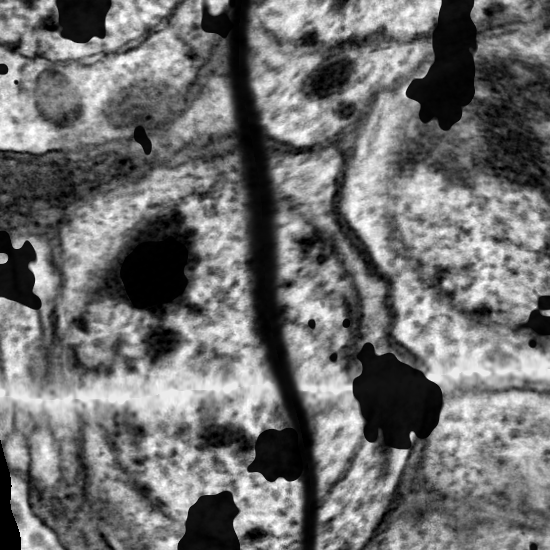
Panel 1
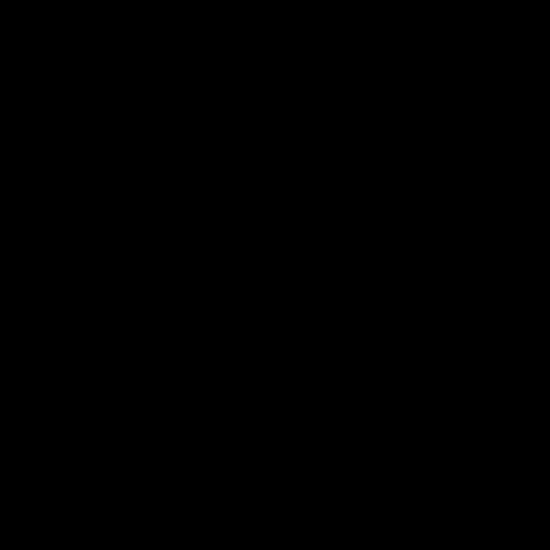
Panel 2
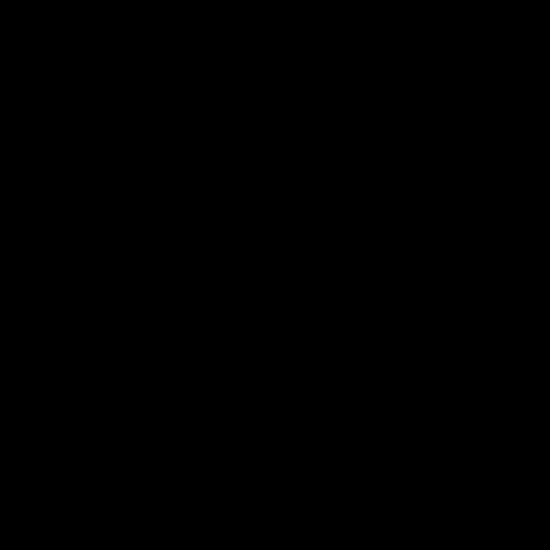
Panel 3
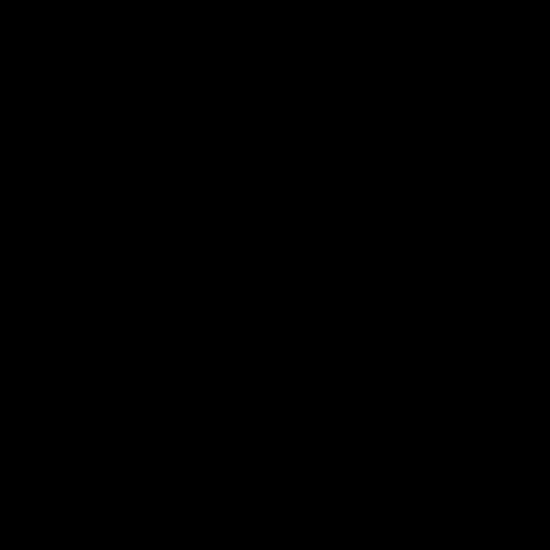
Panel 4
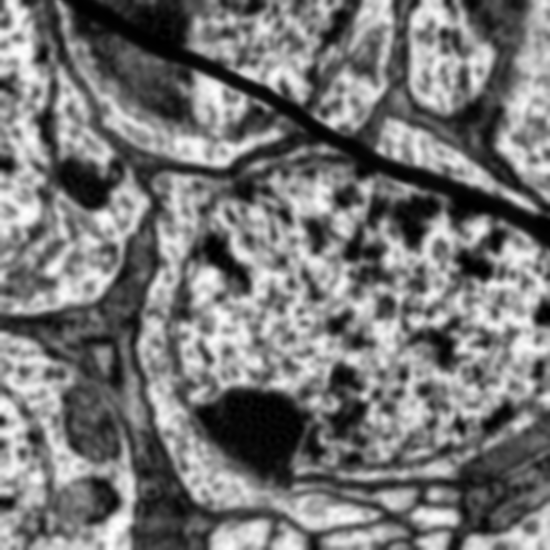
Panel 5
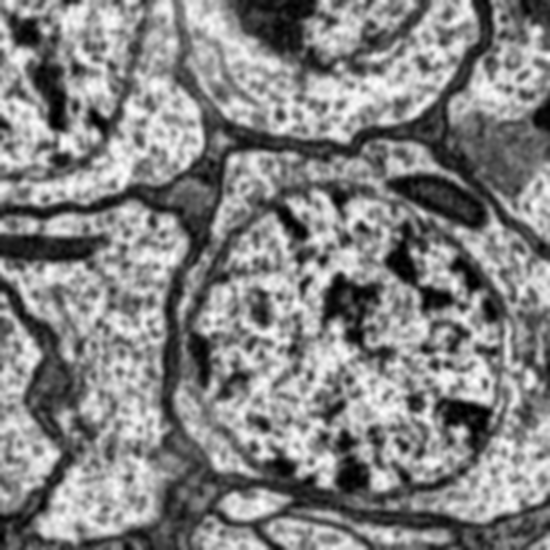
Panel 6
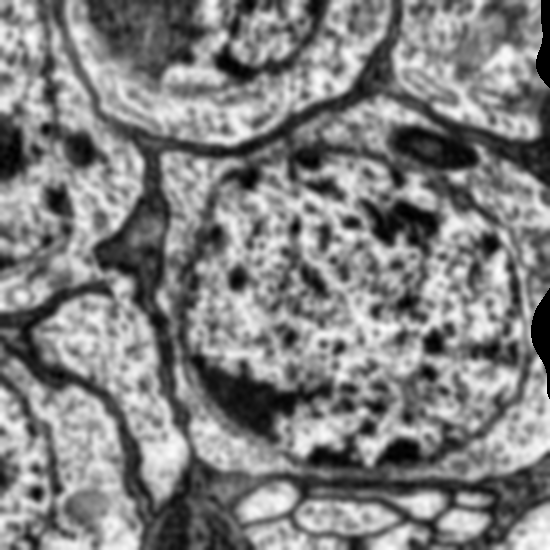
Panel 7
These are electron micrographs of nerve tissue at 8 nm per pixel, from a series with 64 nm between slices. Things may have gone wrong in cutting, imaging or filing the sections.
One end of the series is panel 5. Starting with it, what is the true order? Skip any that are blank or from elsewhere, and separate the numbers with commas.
5, 1, 7, 6

